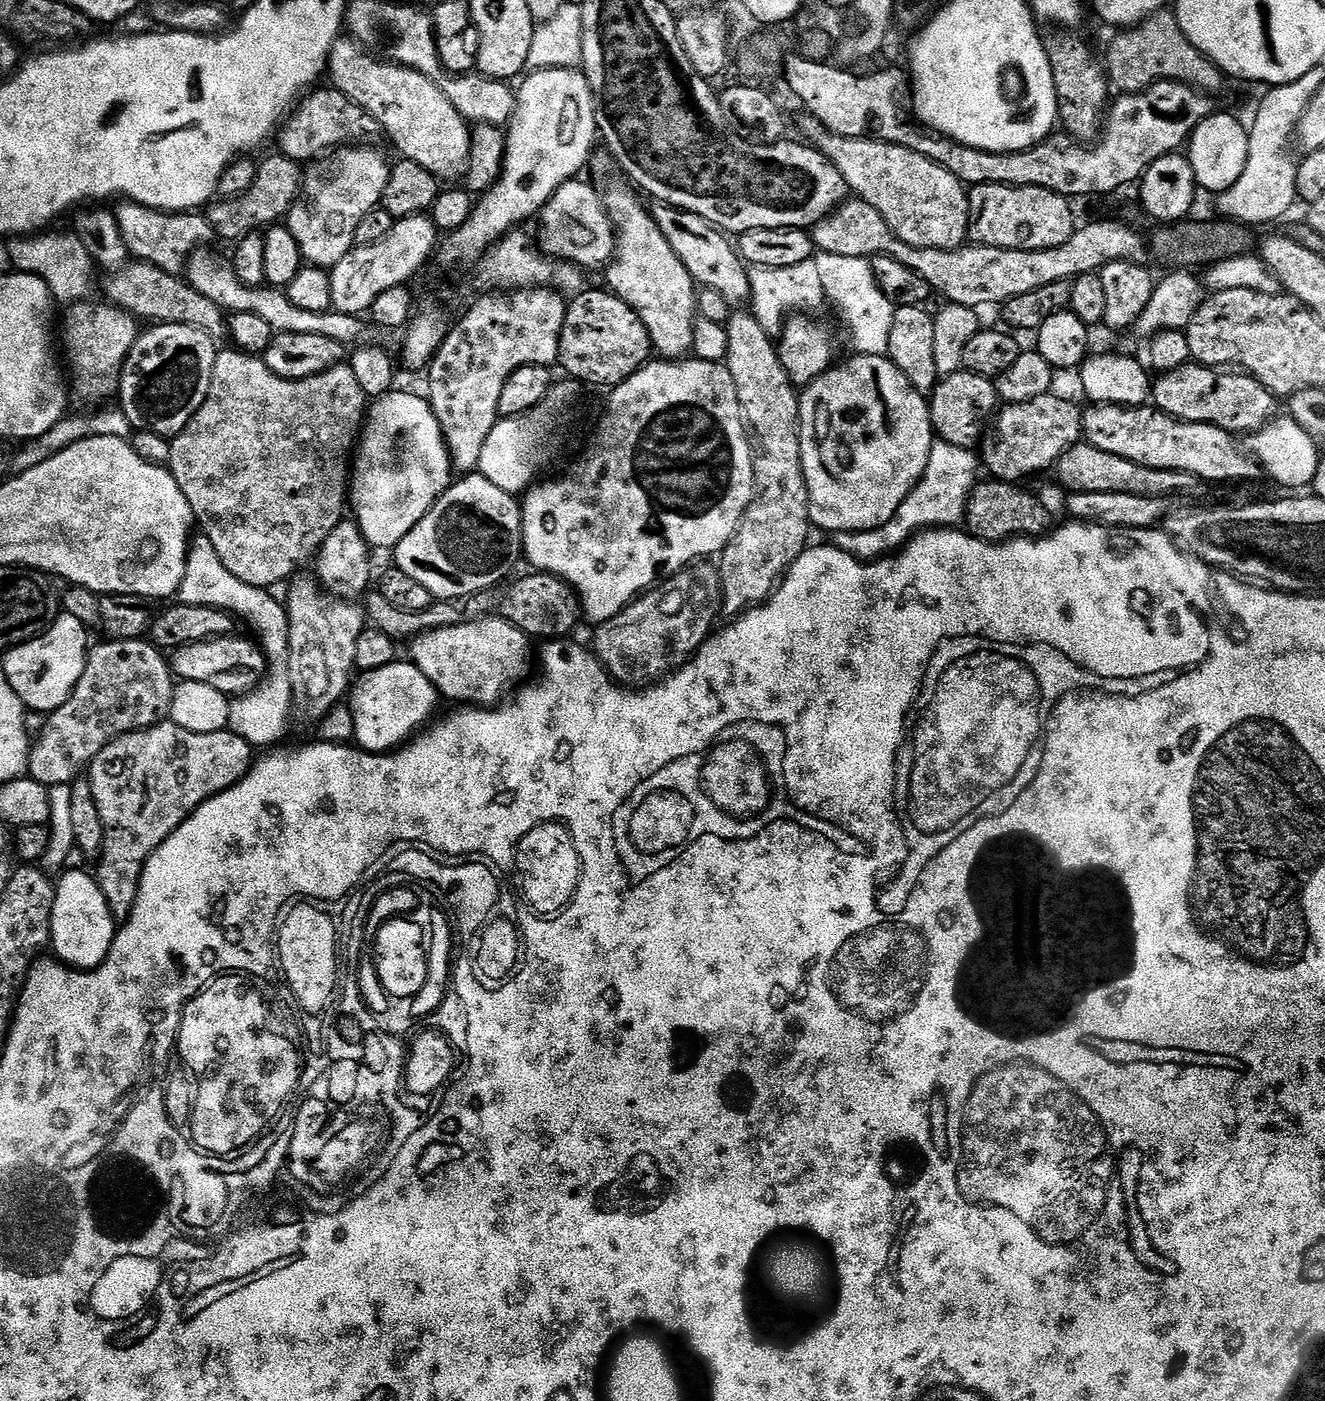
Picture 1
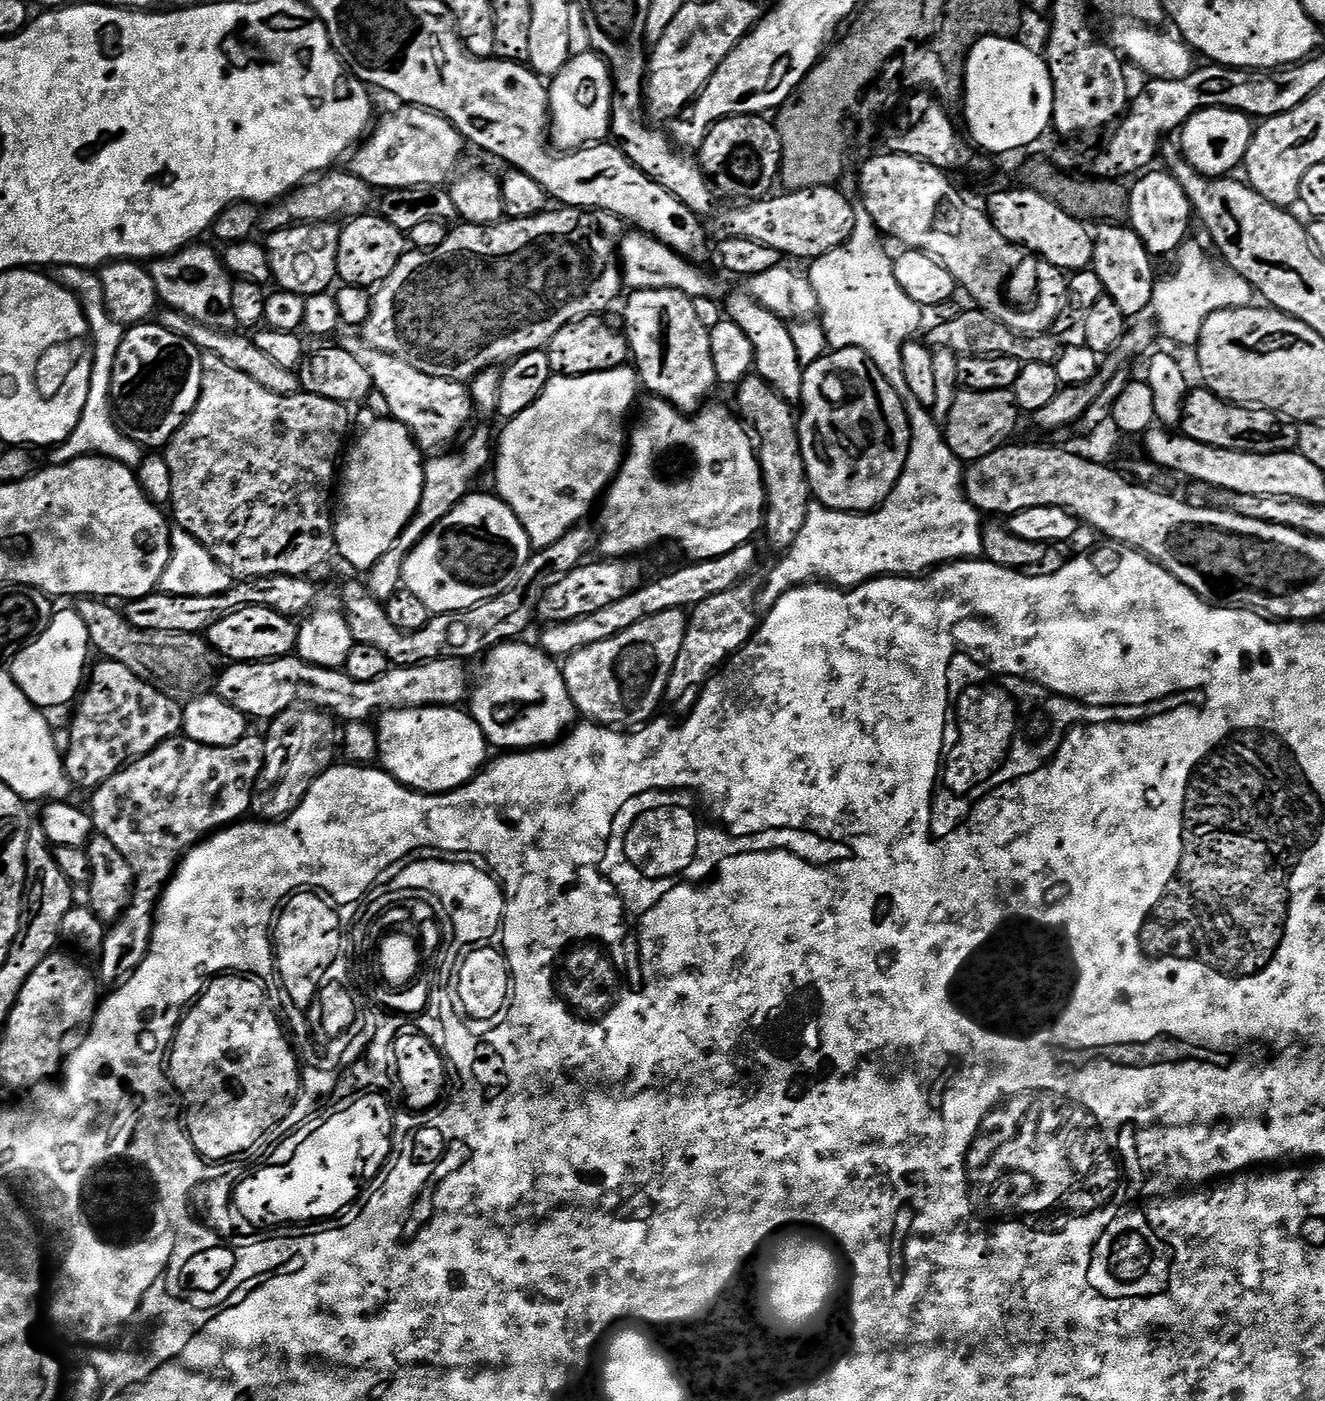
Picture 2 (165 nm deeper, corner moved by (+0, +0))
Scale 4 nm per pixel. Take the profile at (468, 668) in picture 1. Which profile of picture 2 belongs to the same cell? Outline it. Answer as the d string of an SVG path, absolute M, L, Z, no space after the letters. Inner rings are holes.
M524 642L499 644L483 657L484 677L470 692L470 713L489 745L496 750L531 750L557 743L577 723L578 713L564 681L564 669L543 648Z

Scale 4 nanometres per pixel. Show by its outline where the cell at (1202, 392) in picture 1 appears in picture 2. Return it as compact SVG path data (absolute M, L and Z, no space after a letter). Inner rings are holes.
M1203 386L1193 387L1189 391L1182 406L1178 428L1186 438L1194 438L1194 442L1250 454L1291 452L1296 448L1300 433L1295 423L1285 422L1275 412L1267 412L1265 408L1232 404L1229 400L1218 398L1209 388Z

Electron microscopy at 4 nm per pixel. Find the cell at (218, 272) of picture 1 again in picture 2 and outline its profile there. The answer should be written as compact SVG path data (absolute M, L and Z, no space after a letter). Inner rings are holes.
M359 335L346 337L345 340L342 340L342 346L346 350L346 354L354 354L354 358L358 358L358 363L366 366L366 370L370 370L373 389L380 391L386 398L387 405L390 406L391 419L407 426L412 431L416 444L425 453L436 454L447 449L449 447L447 444L467 426L468 419L471 418L472 412L474 413L474 405L471 391L461 381L434 378L430 374L422 374L422 370L414 370L414 366L410 366L410 362L402 362L402 358L394 358L394 354L386 354L382 350L370 346Z

